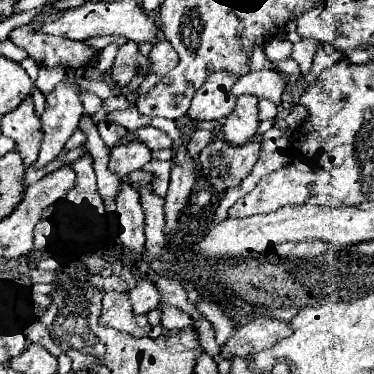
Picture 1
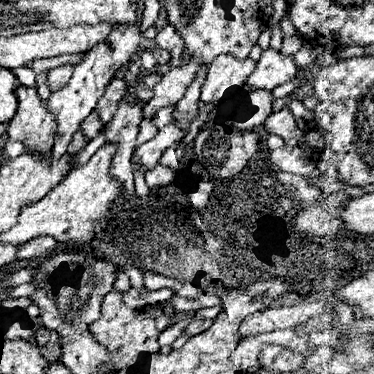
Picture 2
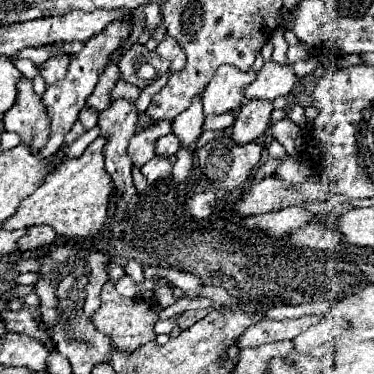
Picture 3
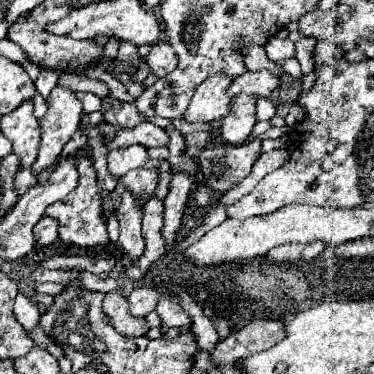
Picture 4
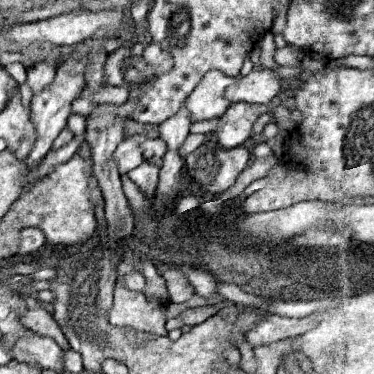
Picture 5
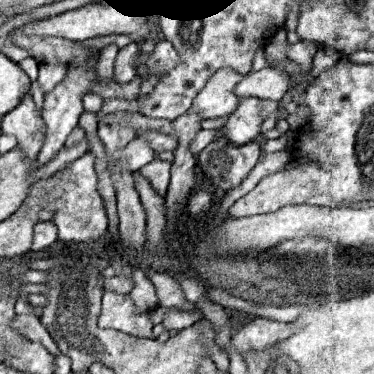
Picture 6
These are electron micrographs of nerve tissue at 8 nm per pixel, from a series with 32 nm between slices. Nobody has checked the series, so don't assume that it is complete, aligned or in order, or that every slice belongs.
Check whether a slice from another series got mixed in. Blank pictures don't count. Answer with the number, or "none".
none

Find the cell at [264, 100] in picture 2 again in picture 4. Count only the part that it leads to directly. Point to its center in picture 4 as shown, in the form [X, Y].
[236, 127]

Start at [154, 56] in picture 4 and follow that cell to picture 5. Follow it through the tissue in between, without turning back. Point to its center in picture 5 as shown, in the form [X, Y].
[154, 56]

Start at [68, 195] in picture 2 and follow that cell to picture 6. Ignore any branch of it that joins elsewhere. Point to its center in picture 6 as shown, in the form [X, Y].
[79, 212]

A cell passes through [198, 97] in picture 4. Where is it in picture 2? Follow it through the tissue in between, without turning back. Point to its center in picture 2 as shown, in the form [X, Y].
[225, 76]

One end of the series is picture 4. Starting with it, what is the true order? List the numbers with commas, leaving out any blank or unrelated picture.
4, 1, 6, 5, 3, 2

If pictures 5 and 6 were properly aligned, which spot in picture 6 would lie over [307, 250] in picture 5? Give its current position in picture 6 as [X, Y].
[295, 254]

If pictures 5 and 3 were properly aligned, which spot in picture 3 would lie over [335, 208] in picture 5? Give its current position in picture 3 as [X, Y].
[323, 212]

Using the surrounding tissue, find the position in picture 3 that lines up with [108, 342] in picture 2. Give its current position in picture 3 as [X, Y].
[105, 331]

